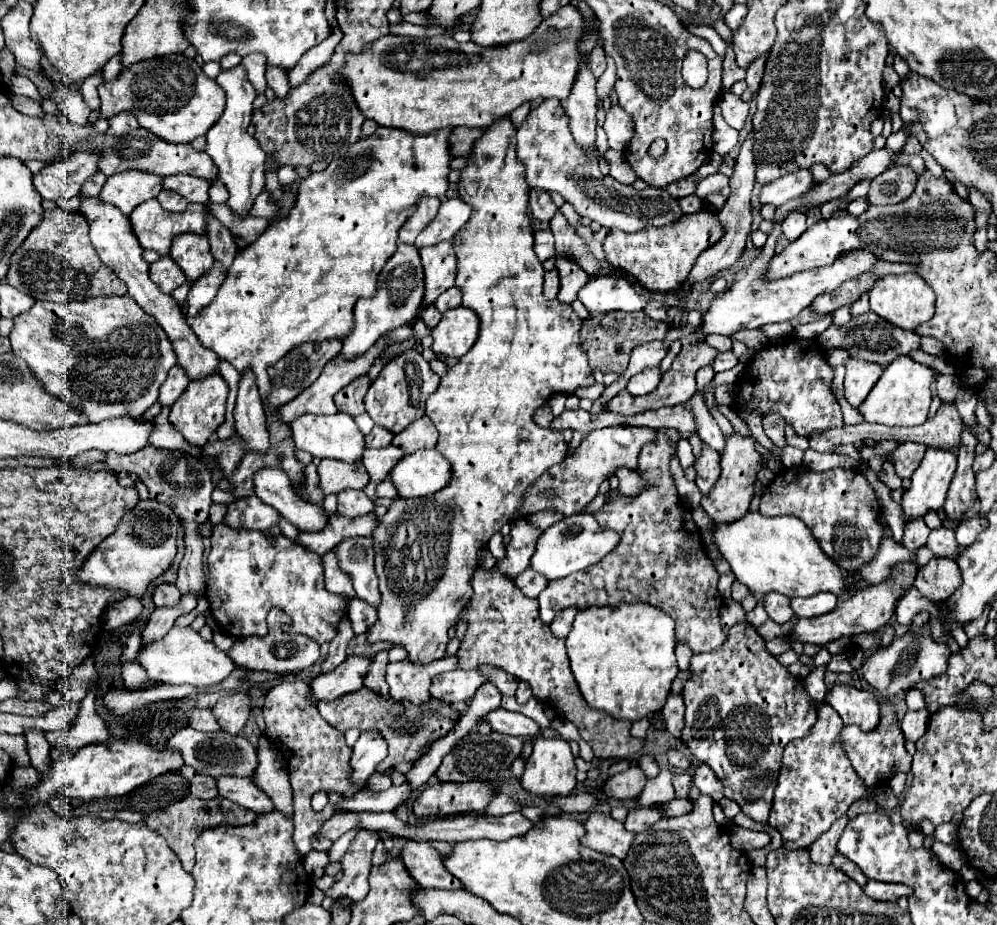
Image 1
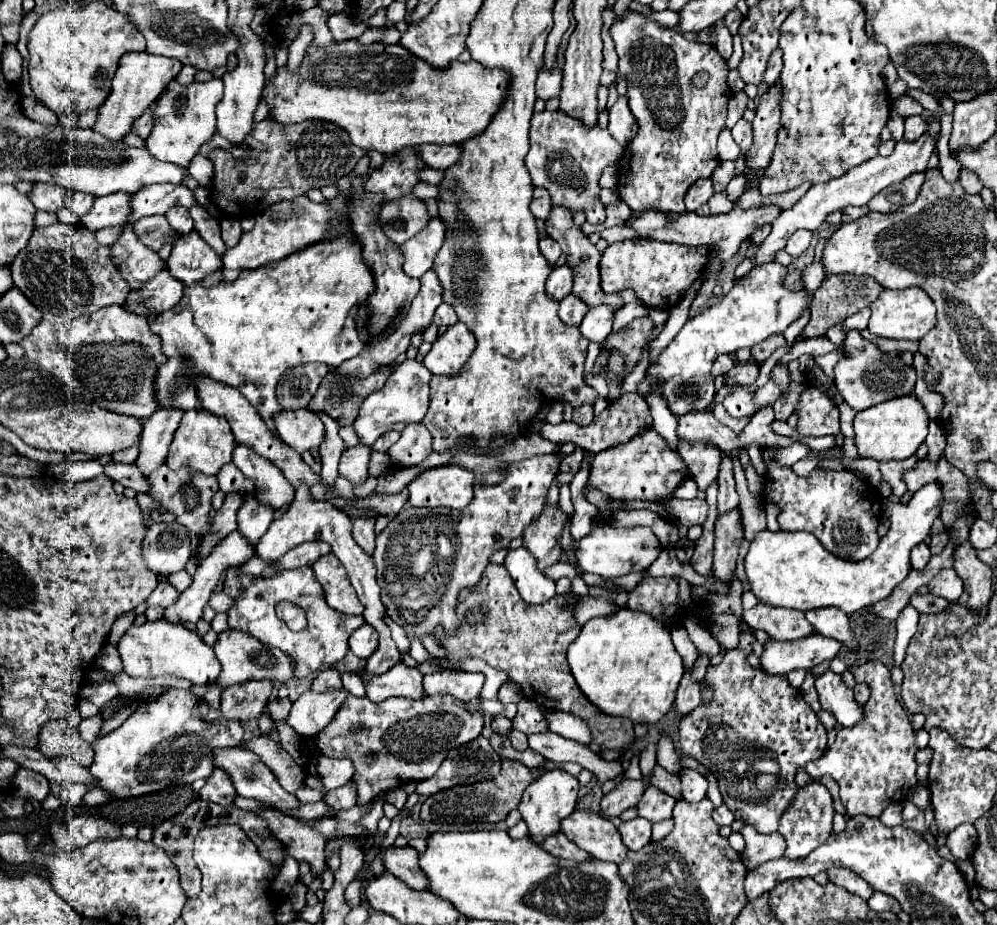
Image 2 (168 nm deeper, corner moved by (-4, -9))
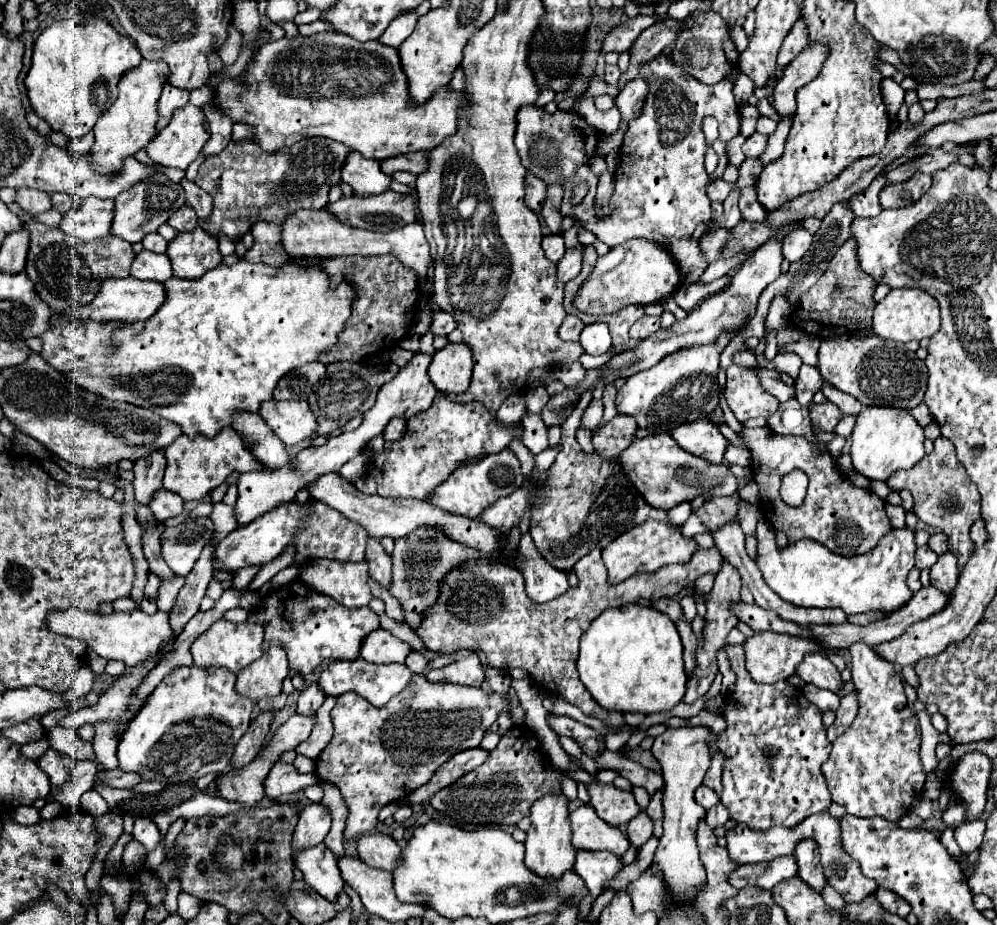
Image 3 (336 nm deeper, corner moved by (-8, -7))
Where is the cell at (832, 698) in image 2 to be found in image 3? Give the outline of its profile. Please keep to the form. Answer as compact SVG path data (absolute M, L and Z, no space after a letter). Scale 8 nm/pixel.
M819 653L807 655L803 659L803 663L799 665L797 675L805 683L813 683L815 687L827 689L827 691L833 691L833 693L841 691L841 687L843 687L841 673L835 669L835 665L827 657L823 657Z

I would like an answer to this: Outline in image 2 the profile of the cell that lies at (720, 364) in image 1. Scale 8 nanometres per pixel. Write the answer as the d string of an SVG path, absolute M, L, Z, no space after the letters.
M747 363L747 365L733 367L725 377L733 377L739 385L753 385L759 377L759 365L757 363Z

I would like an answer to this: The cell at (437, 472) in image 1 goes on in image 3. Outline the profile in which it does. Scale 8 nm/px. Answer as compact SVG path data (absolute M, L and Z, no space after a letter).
M503 449L503 453L493 453L481 459L477 465L459 467L447 481L443 481L439 487L435 487L435 493L427 499L431 505L441 507L443 511L465 515L465 517L477 517L489 503L495 503L499 497L505 497L513 493L523 481L519 461L513 451Z

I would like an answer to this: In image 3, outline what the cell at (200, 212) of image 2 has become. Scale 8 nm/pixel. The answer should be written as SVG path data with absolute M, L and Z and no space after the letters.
M183 179L181 181L183 189L185 189L185 195L187 195L187 205L191 205L197 213L199 219L207 219L211 215L211 209L213 209L213 201L211 201L211 195L205 193L203 189L199 189L193 181L189 179Z

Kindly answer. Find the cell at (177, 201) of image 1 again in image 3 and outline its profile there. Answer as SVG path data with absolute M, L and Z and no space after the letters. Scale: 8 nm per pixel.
M185 205L185 207L181 207L179 211L175 211L173 215L171 215L171 221L167 221L171 227L175 227L177 231L193 231L195 227L197 227L197 223L199 223L199 219L197 219L197 215L195 215L195 211L189 207L189 205Z

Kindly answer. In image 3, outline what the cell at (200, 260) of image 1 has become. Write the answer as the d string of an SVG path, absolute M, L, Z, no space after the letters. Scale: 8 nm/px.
M197 227L187 233L177 233L169 243L167 255L173 265L173 275L181 279L199 279L205 271L223 263L217 249L217 239Z

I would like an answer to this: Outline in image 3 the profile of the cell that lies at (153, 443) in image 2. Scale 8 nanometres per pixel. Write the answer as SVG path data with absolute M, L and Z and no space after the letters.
M163 449L135 461L135 467L133 467L135 481L133 481L133 485L135 485L135 499L139 503L149 503L151 493L161 487L165 463L167 461L163 457Z

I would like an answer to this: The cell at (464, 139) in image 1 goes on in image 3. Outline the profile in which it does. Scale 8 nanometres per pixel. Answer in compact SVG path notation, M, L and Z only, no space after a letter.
M405 153L399 157L391 157L381 161L381 169L391 175L395 171L411 171L415 175L427 171L427 153Z

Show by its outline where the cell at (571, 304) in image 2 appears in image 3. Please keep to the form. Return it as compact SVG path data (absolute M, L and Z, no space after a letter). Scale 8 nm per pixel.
M567 315L561 329L559 329L559 337L563 341L579 341L579 333L583 331L583 327L585 327L585 323L579 321L579 317Z

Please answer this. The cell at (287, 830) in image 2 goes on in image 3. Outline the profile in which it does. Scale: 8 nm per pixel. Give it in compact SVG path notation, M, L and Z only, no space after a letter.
M325 843L295 853L295 867L303 873L303 881L327 901L333 903L337 893L343 891L345 881L339 873L337 857Z

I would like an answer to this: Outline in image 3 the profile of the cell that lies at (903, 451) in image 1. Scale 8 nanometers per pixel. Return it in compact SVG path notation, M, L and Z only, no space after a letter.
M945 437L935 441L935 451L931 455L925 455L907 471L895 471L886 484L897 491L911 491L915 499L915 515L927 525L943 529L943 533L949 537L949 551L959 559L959 567L971 559L975 543L969 537L969 529L977 519L981 519L981 497L973 481L967 477L963 465L957 461L955 447Z

